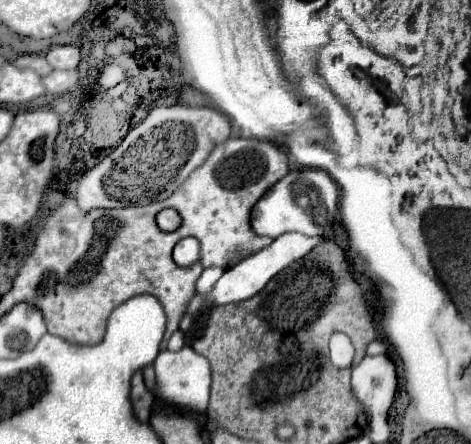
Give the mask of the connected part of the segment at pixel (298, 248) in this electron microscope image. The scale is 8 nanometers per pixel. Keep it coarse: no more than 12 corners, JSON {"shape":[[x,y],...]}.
{"shape":[[286,233],[224,271],[214,289],[196,295],[182,319],[190,327],[206,307],[260,293],[322,237]]}

